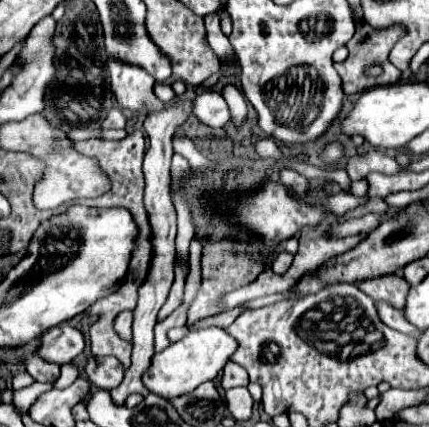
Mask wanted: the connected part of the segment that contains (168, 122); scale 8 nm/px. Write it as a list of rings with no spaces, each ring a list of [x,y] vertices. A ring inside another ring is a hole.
[[[179,100],[163,112],[149,114],[143,122],[143,130],[149,136],[149,147],[145,153],[142,166],[145,180],[145,200],[143,202],[145,202],[149,224],[151,224],[153,252],[151,252],[151,270],[147,272],[147,280],[139,288],[139,302],[133,310],[135,318],[133,318],[131,366],[129,366],[129,370],[125,370],[123,382],[115,390],[111,390],[111,398],[115,400],[115,404],[125,404],[129,394],[147,394],[147,388],[141,382],[141,374],[149,368],[151,356],[155,354],[153,328],[157,324],[157,312],[163,306],[163,302],[167,300],[169,288],[173,284],[173,266],[175,266],[175,232],[177,232],[175,220],[177,220],[177,216],[175,216],[175,208],[173,208],[171,194],[169,194],[169,168],[171,168],[171,156],[173,156],[171,138],[177,132],[177,128],[189,120],[191,114],[193,114],[193,102]]]

